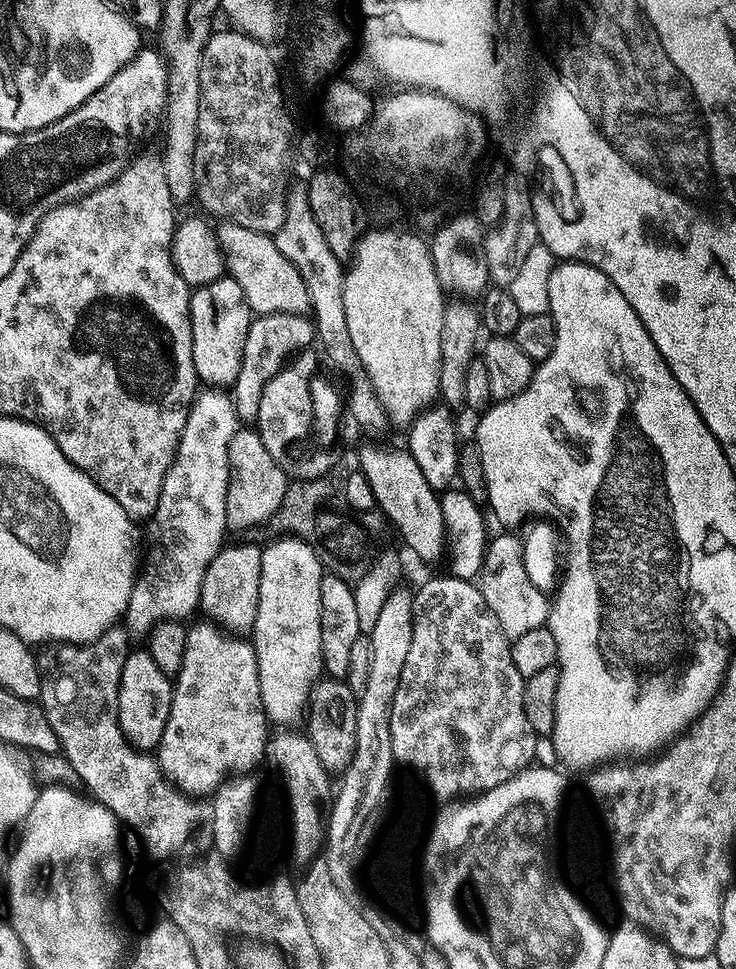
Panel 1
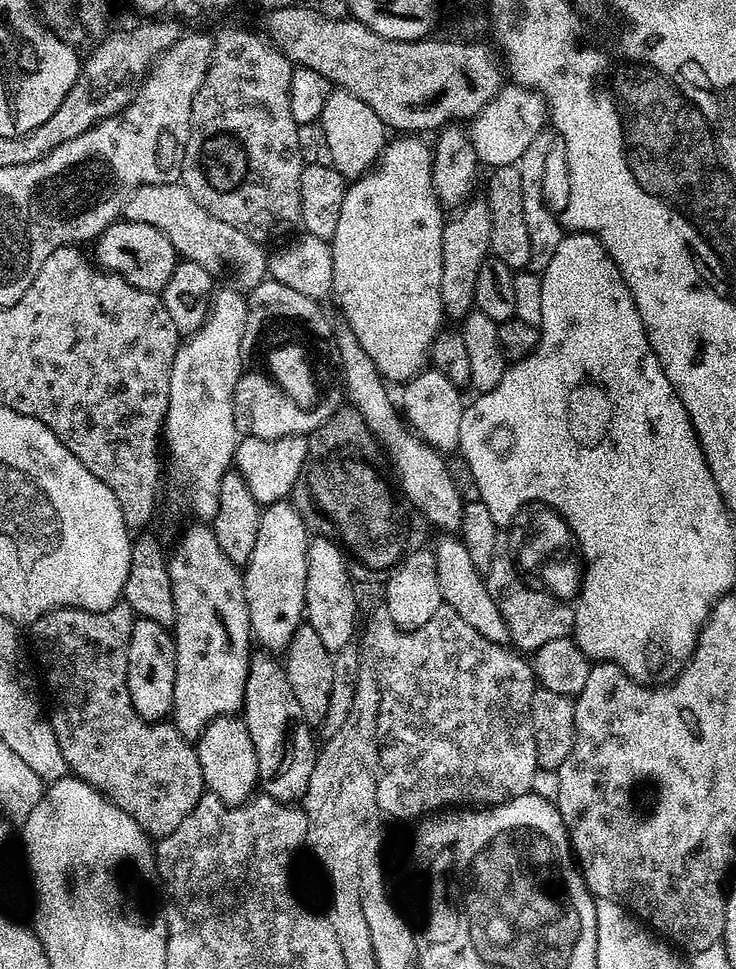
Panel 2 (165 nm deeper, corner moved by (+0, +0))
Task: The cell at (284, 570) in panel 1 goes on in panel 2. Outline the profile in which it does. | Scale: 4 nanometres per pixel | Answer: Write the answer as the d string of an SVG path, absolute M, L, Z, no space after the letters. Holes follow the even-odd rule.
M281 502L269 504L260 513L258 534L254 538L254 554L250 554L248 563L243 565L244 593L248 603L248 617L252 627L255 643L260 643L261 649L272 654L283 653L292 635L299 630L305 619L304 599L306 598L306 558L308 557L308 541L310 533L304 525L304 520L291 508L291 503Z

